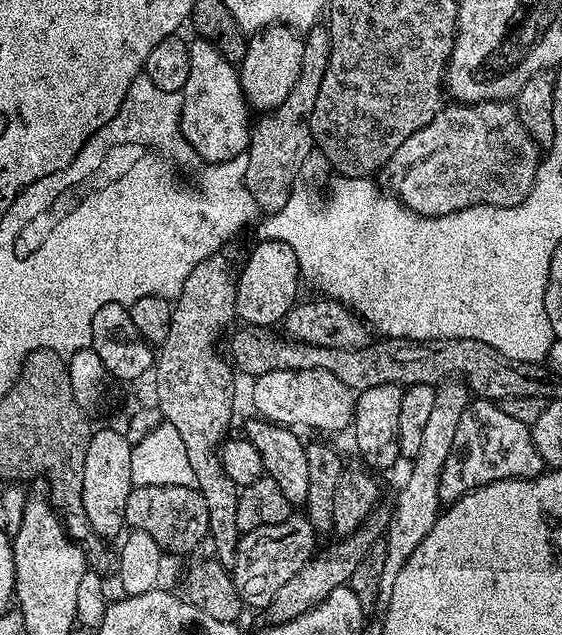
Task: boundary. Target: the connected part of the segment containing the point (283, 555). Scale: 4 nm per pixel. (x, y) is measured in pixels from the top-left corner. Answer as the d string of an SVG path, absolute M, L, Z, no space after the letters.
M300 514L289 515L287 521L279 521L279 525L263 525L263 529L242 534L237 543L237 556L231 574L235 589L246 608L268 608L269 602L276 597L281 586L295 577L295 573L299 573L299 569L303 569L303 565L307 565L307 561L318 550L319 533L311 525L309 518Z

